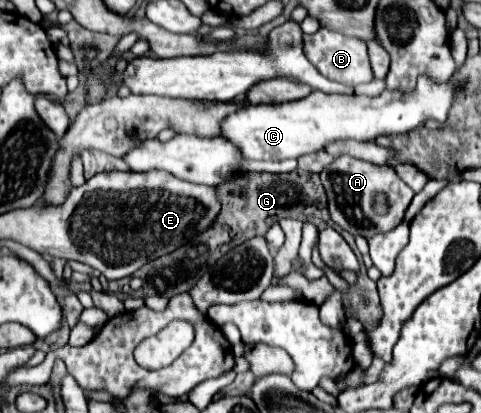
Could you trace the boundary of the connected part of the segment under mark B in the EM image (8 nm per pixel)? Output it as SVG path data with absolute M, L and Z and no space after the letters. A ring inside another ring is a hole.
M320 28L312 36L304 34L304 54L318 68L318 72L330 80L356 86L362 82L370 82L374 78L370 70L370 62L368 62L366 42L362 38L354 38L354 36L346 36L328 28Z

